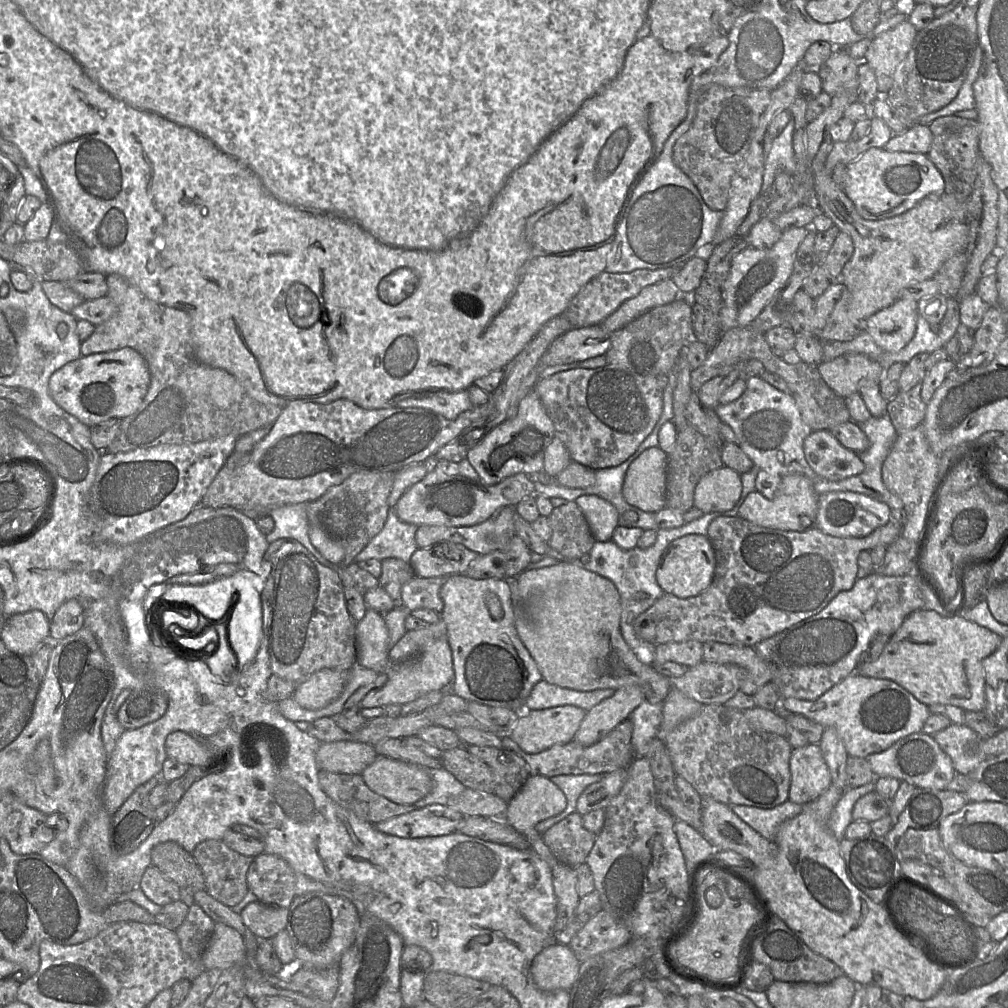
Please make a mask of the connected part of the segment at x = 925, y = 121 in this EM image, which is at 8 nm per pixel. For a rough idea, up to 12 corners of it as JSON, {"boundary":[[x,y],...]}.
{"boundary":[[979,43],[974,62],[954,100],[918,118],[928,126],[937,118],[975,109],[973,86],[982,64]]}

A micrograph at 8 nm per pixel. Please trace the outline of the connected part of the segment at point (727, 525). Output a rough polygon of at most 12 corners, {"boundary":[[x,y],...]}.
{"boundary":[[715,518],[702,593],[633,622],[654,646],[754,647],[825,608],[903,526],[835,537]]}

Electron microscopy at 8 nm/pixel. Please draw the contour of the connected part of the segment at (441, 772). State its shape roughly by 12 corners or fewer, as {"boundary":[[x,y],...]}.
{"boundary":[[443,767],[428,769],[432,788],[413,804],[437,803],[467,788]]}

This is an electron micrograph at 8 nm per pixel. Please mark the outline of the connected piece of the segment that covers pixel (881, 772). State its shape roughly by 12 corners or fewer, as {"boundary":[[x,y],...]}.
{"boundary":[[932,735],[865,759],[875,777],[945,790],[956,772]]}

